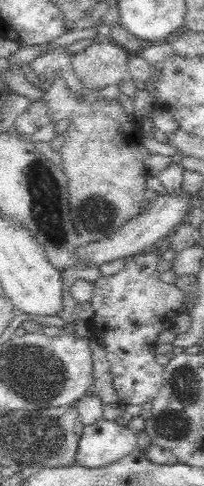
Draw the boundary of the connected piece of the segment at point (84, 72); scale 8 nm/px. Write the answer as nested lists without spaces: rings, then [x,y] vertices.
[[[103,39],[85,43],[81,52],[74,54],[70,69],[84,87],[99,90],[128,79],[128,61],[132,54]]]

